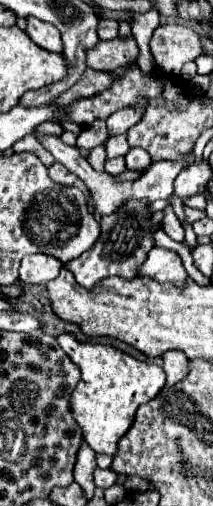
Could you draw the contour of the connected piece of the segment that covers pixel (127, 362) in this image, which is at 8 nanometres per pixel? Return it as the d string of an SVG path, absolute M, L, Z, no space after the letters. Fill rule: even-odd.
M62 333L58 337L64 353L80 367L82 383L76 385L72 393L72 415L84 433L84 441L96 451L106 455L116 455L120 437L130 429L134 413L142 403L154 399L166 385L164 369L154 363L138 361L110 345L78 343L72 335Z

